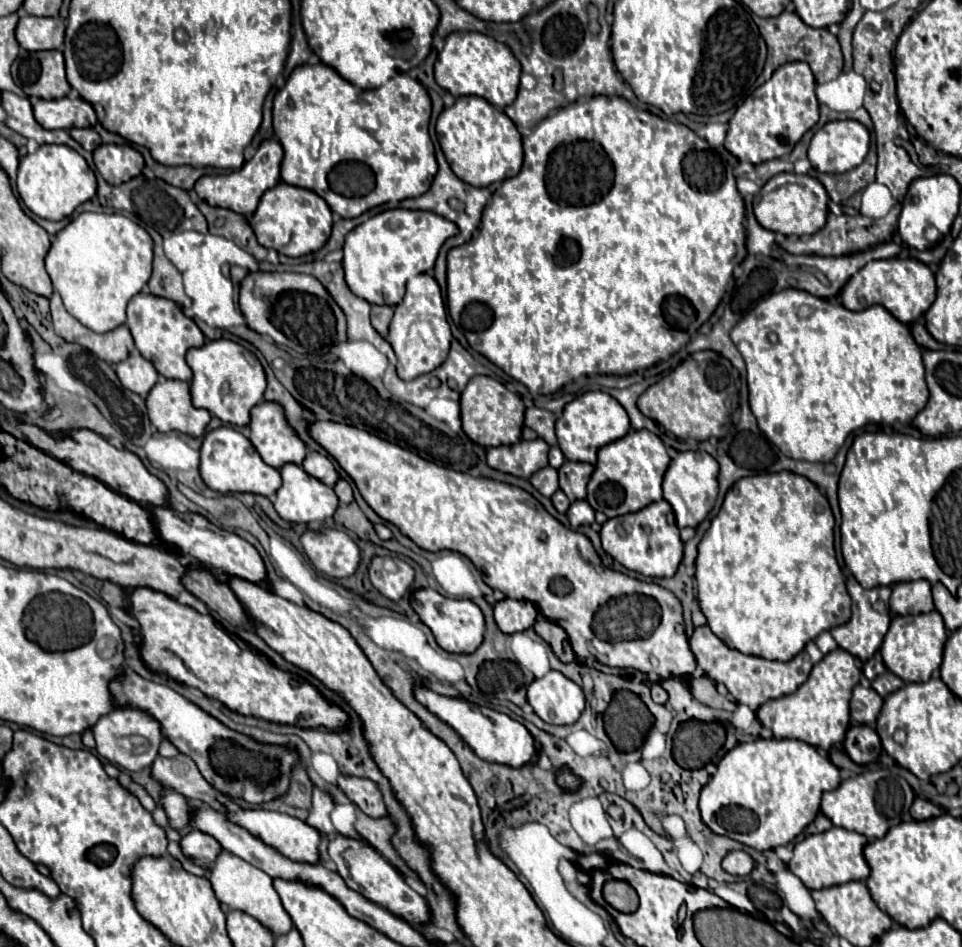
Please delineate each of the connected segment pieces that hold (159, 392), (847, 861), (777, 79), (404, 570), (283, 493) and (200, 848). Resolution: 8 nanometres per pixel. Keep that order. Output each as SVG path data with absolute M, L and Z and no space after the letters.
M160 377L146 399L150 423L160 431L180 431L190 437L200 437L210 423L206 409L196 409L190 401L190 385L186 381Z
M832 827L824 833L808 835L804 841L796 843L794 855L788 861L788 869L808 887L808 889L826 889L834 885L842 885L848 881L866 881L870 875L870 867L864 859L864 847L868 839L856 831L848 831L842 827Z
M786 63L776 69L770 81L760 85L728 121L724 147L740 161L758 165L778 159L794 149L802 135L818 123L818 101L814 95L814 75L806 63Z
M374 557L368 575L372 585L390 601L400 601L414 581L414 569L394 557Z
M288 463L280 469L282 473L282 487L276 493L276 501L274 501L274 509L278 511L278 515L284 521L290 523L312 523L312 521L324 521L326 517L332 517L336 507L338 507L338 499L332 487L320 483L316 477L310 477L300 465Z
M190 831L180 841L182 851L200 867L212 867L212 859L216 859L216 851L220 851L220 843L202 831Z

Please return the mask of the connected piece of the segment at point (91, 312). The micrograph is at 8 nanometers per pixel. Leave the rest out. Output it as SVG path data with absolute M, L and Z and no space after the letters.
M82 213L52 241L46 271L64 307L96 333L112 331L126 321L128 301L142 291L152 271L152 237L124 215Z

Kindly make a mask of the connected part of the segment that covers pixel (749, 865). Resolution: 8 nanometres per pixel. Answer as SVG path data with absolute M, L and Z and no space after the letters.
M730 851L722 859L722 869L730 875L748 875L754 869L754 859L744 851Z

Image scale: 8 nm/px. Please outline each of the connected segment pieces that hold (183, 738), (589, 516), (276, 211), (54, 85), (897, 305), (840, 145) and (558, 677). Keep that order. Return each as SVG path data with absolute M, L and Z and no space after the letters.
M128 671L122 679L112 681L110 689L118 705L130 703L132 707L158 719L162 735L168 737L180 753L192 757L204 779L208 779L208 783L212 783L220 793L242 797L250 803L270 801L286 793L292 765L296 763L296 755L292 755L292 751L284 751L284 747L276 745L260 745L246 735L224 727L200 707L188 703L188 699L178 695L174 689L142 679L134 671Z
M574 501L568 509L568 520L572 529L578 529L580 525L592 525L594 509L586 501Z
M278 183L262 195L258 209L250 219L250 227L254 229L262 247L276 249L288 257L302 257L318 251L328 241L332 231L332 211L314 191Z
M22 51L14 63L14 81L28 97L60 99L70 93L60 51Z
M880 259L862 267L842 289L840 301L850 311L862 311L870 305L886 307L900 323L912 323L928 311L936 299L934 273L916 259Z
M852 119L830 121L814 133L808 147L808 161L820 173L846 173L864 161L868 153L868 143L870 143L870 133L862 123Z
M550 671L532 681L528 687L528 703L542 721L552 725L572 725L580 719L586 697L574 681L560 671Z

